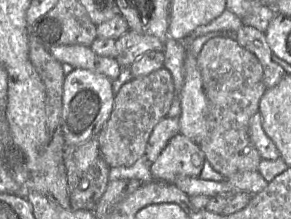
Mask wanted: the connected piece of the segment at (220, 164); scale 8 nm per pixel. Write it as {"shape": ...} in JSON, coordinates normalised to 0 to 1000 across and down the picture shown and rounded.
{"shape":[[[790,169],[718,178],[680,242],[674,274],[711,443],[711,616],[687,653],[708,731],[773,813],[832,781],[887,776],[900,721],[859,635],[856,553],[890,507],[893,452],[918,406],[890,274],[873,247],[825,210],[811,178]]]}

